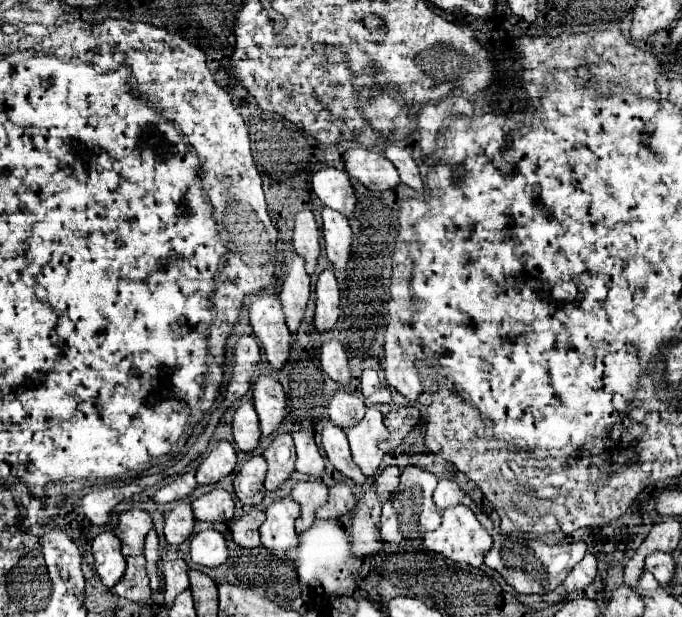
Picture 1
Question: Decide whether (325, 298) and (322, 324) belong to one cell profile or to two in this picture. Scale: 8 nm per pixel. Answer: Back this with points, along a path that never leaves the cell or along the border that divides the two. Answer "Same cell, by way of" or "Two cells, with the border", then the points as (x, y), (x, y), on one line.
Same cell, by way of (328, 311)

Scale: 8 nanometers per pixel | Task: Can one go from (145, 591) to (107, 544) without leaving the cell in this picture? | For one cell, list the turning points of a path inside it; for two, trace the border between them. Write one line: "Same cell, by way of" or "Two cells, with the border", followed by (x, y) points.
Two cells, with the border (111, 589), (113, 588), (113, 586), (116, 586), (119, 583), (119, 580), (121, 580), (121, 578), (125, 575), (125, 570), (127, 569), (126, 557)

